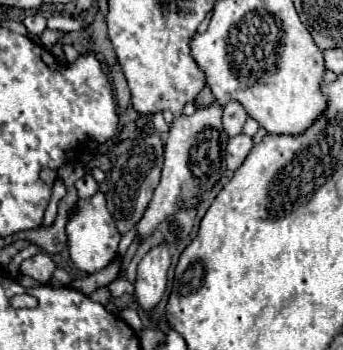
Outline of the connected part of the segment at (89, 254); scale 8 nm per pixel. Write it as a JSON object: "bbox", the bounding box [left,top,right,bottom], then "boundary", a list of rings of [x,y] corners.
{"bbox":[67,193,121,275],"boundary":[[[95,193],[91,199],[79,199],[79,203],[77,203],[77,207],[71,213],[69,223],[67,223],[67,237],[69,237],[71,261],[75,263],[77,269],[81,269],[89,275],[105,269],[115,259],[121,233],[117,231],[115,221],[105,207],[103,193]]]}

